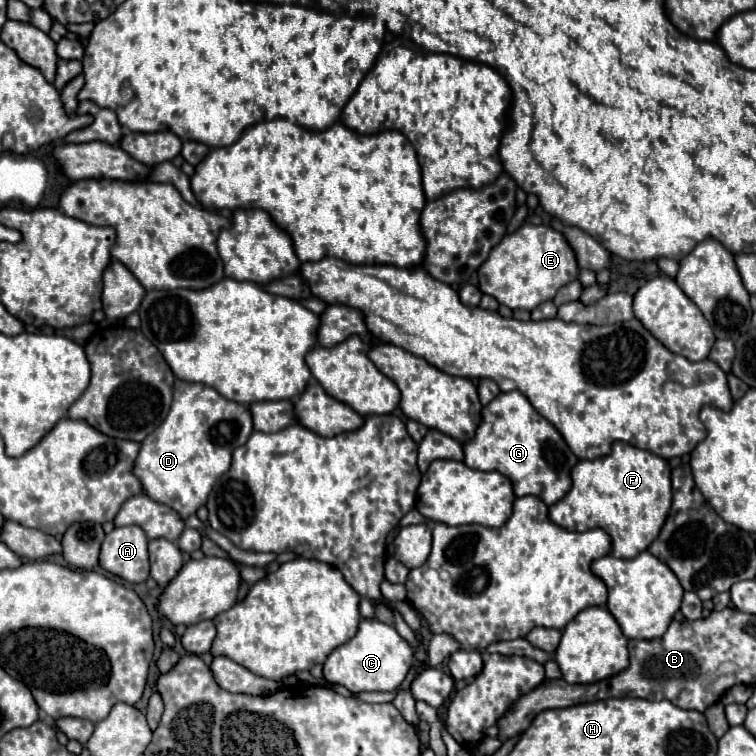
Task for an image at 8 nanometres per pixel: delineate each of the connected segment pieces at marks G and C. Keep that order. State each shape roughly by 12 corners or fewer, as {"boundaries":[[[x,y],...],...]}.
{"boundaries":[[[512,390],[482,408],[464,464],[556,504],[578,464]],[[362,620],[324,662],[350,692],[394,692],[414,662],[394,626]]]}

